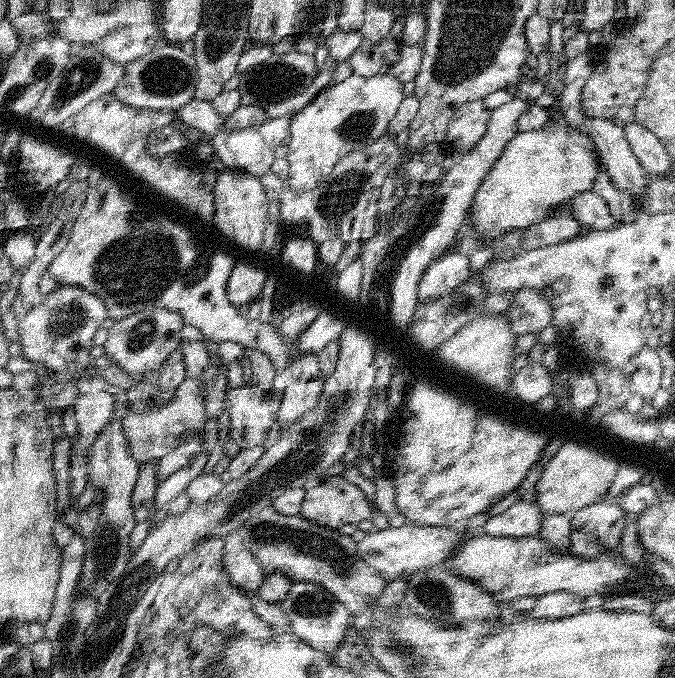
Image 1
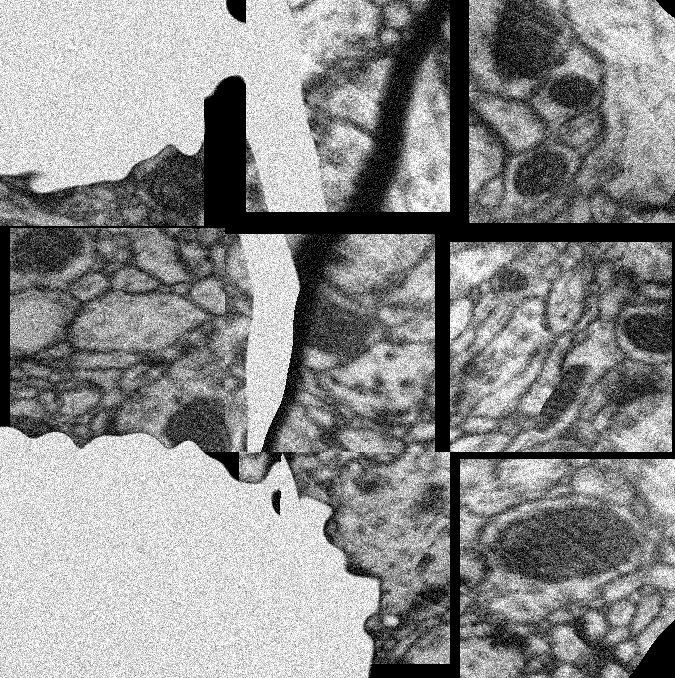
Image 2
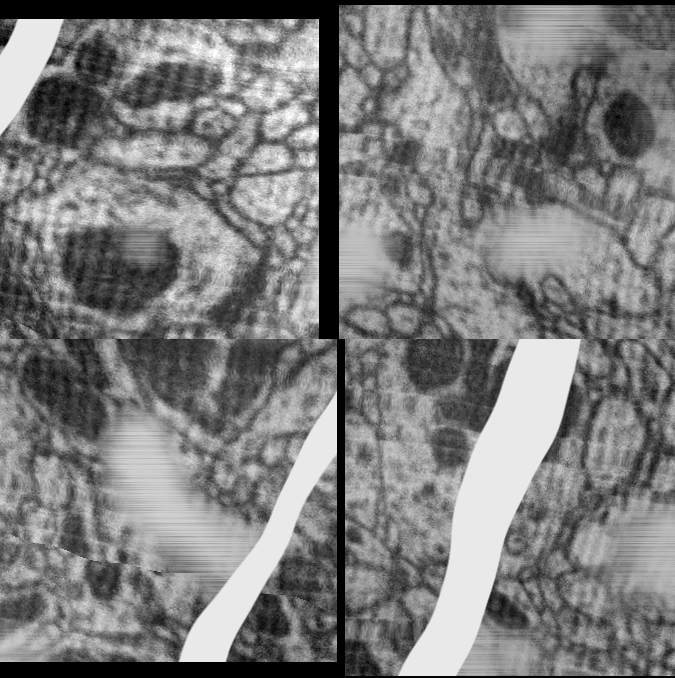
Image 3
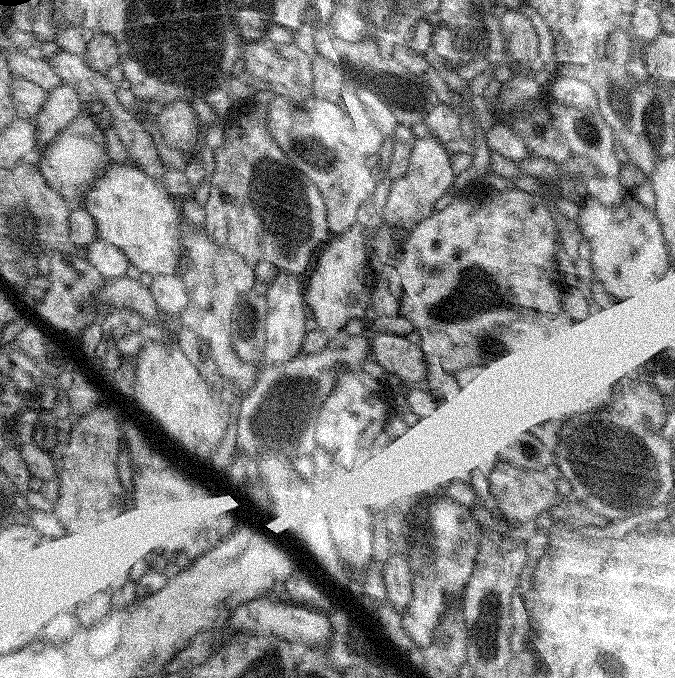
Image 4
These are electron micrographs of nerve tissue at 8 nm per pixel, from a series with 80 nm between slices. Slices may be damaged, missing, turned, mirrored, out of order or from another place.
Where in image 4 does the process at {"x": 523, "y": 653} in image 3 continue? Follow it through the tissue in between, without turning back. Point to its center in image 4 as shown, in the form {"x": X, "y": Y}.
{"x": 518, "y": 39}

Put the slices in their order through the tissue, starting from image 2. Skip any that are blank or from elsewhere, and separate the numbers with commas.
2, 4, 1, 3

